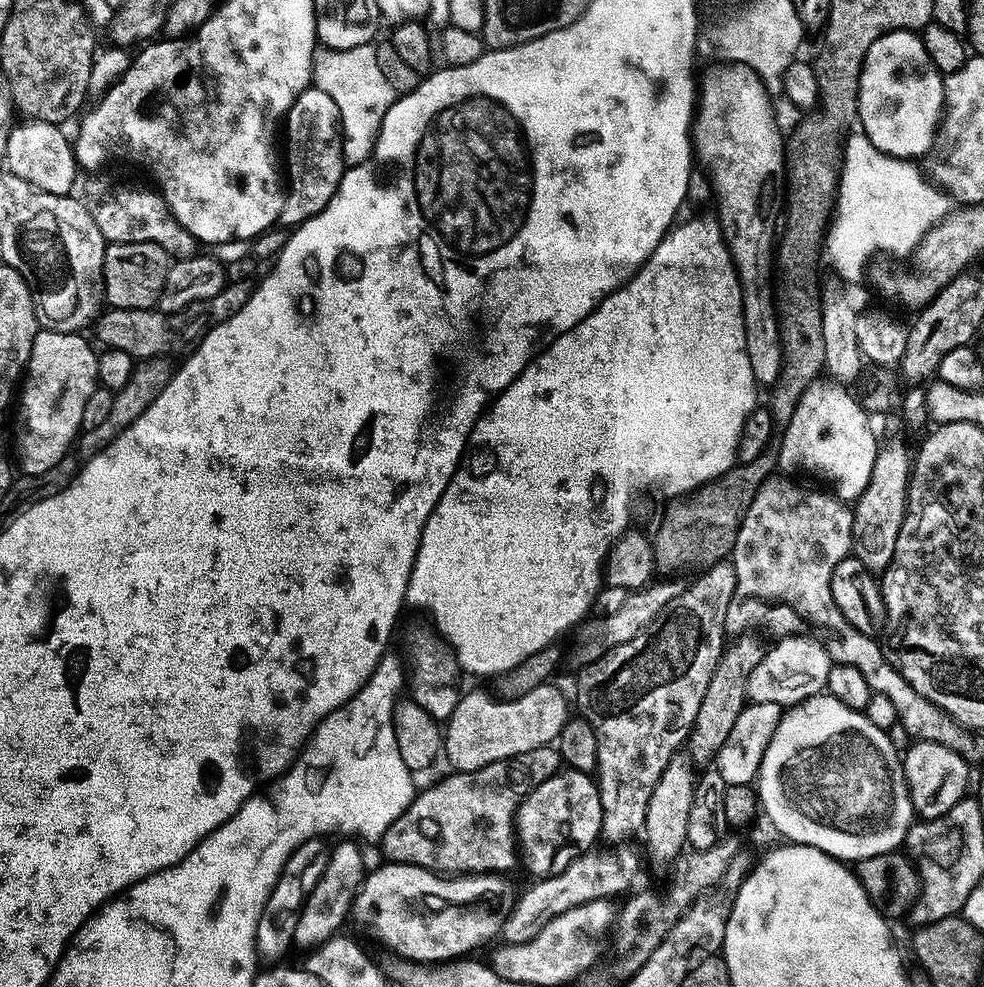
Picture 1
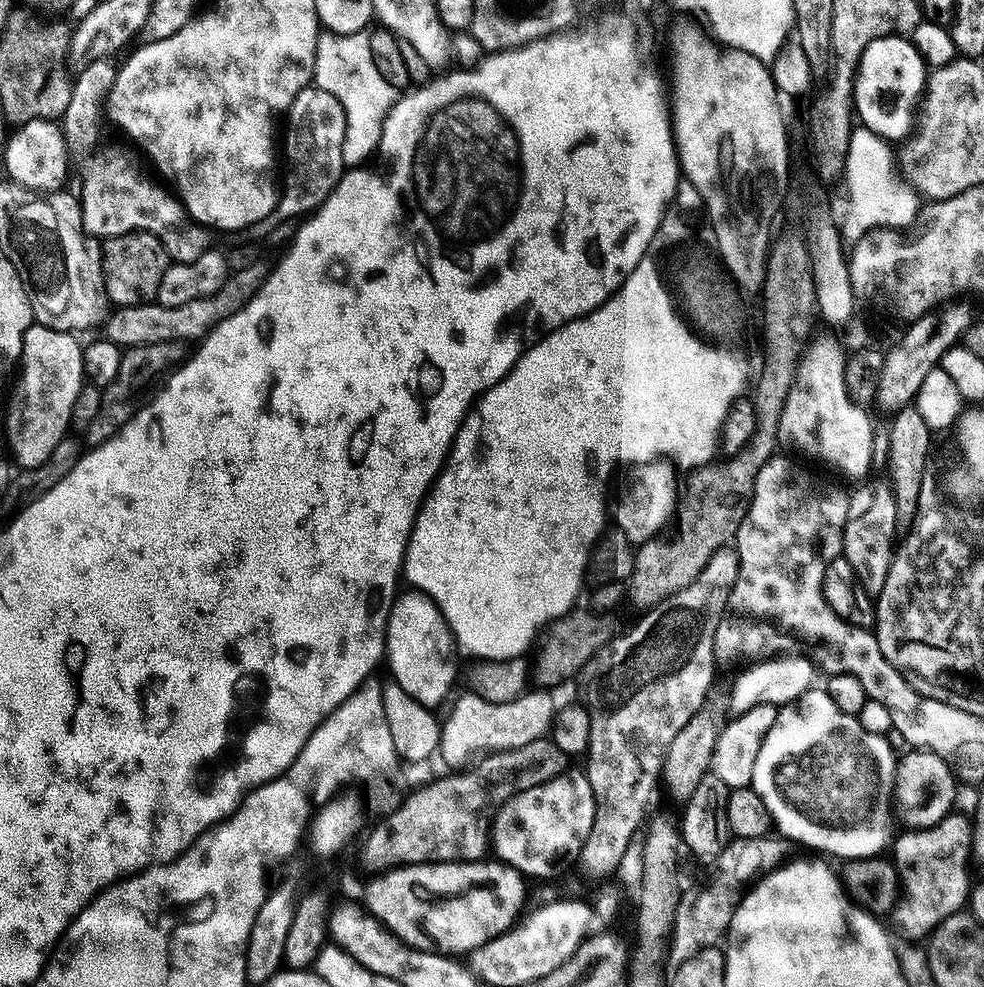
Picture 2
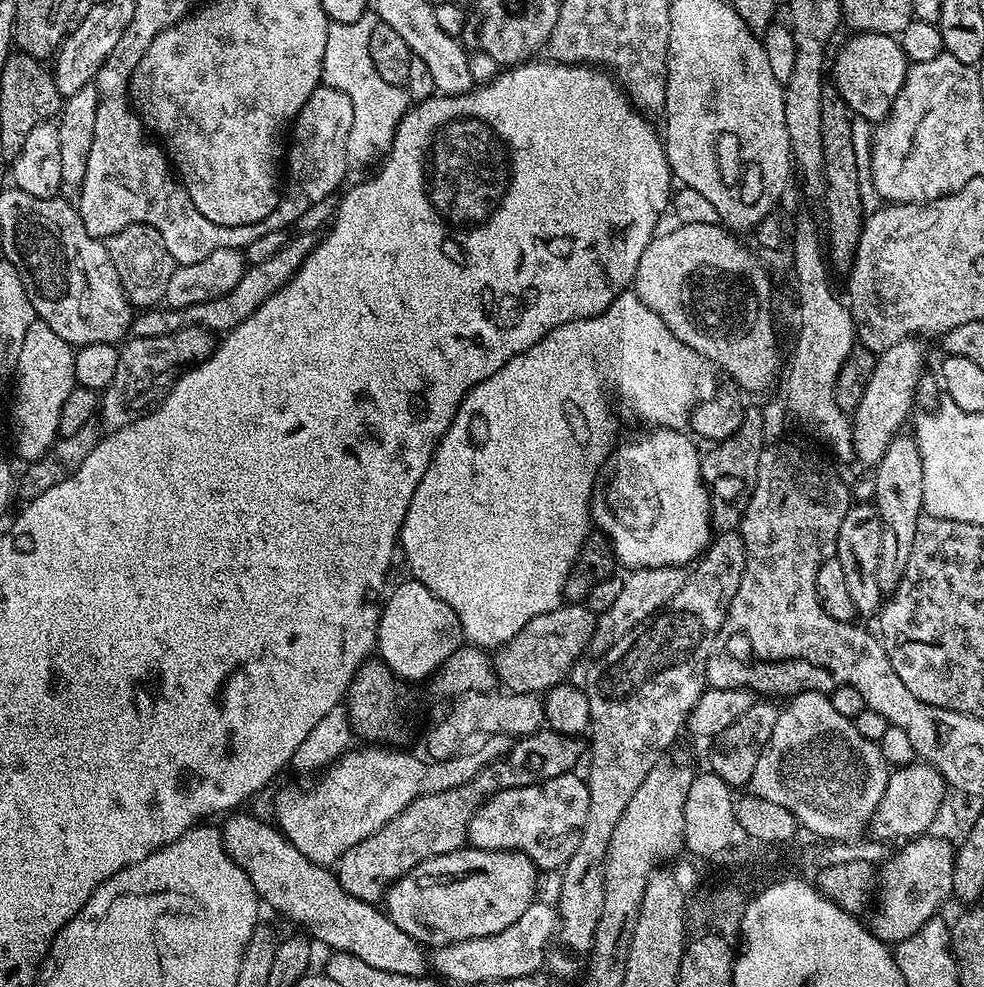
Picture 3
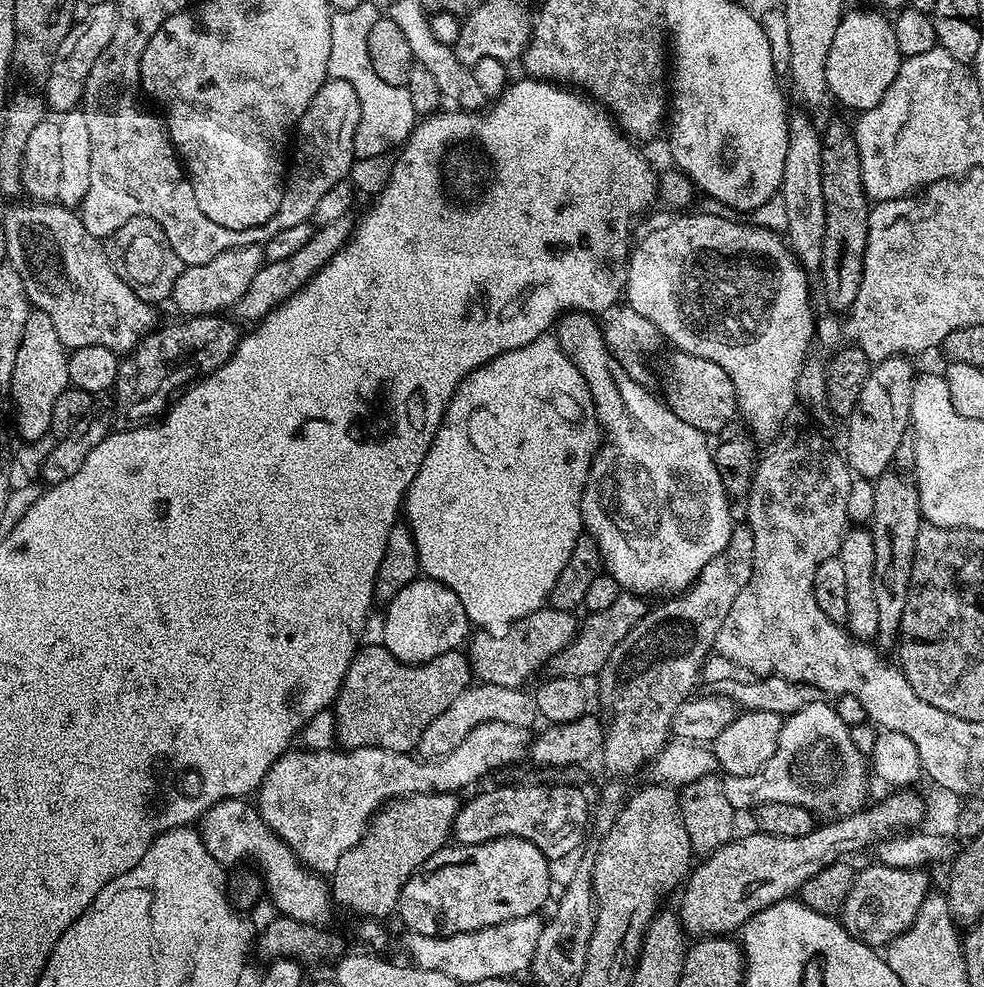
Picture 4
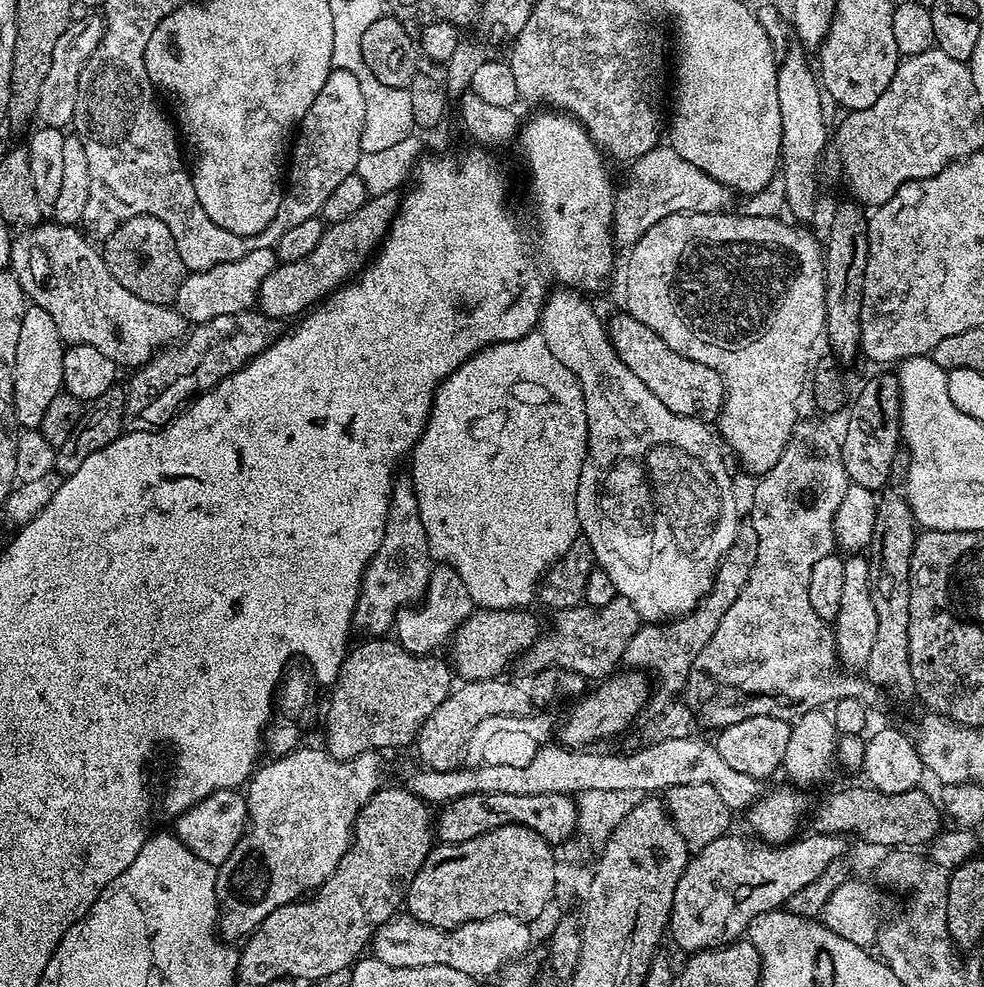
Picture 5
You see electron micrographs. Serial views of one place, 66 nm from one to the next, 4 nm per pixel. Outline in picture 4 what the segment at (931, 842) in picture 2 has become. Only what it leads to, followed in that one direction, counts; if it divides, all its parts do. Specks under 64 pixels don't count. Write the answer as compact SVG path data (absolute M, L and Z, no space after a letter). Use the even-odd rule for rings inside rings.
M877 862L870 864L869 868L861 872L859 869L853 875L850 894L846 894L838 919L854 938L880 950L912 925L922 902L928 897L930 885L923 867L895 868Z

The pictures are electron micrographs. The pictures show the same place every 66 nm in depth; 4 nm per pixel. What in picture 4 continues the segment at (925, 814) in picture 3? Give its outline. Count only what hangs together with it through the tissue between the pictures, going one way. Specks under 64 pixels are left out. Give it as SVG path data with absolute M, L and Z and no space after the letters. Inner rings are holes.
M916 790L889 791L889 796L882 797L877 804L869 803L859 812L851 812L849 816L829 819L816 826L808 836L778 837L753 830L749 836L733 838L711 855L705 855L691 869L683 885L683 888L685 887L684 897L680 900L678 915L681 924L684 925L685 933L692 938L727 937L735 928L736 931L743 929L744 923L754 914L764 910L766 906L779 900L795 897L800 887L814 874L818 874L818 870L826 870L826 866L843 861L845 858L852 858L848 856L862 851L863 848L871 849L894 835L915 829L924 817L925 797L912 791Z

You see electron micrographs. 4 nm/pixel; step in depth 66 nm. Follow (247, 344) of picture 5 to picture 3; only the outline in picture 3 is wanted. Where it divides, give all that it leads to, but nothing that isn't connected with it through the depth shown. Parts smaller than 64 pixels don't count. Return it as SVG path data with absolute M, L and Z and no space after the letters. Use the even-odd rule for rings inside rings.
M198 324L174 330L174 334L161 334L158 338L132 336L125 339L114 378L102 393L102 407L98 416L101 421L104 419L103 431L108 434L117 432L147 416L189 368L210 359L213 351L213 333Z

